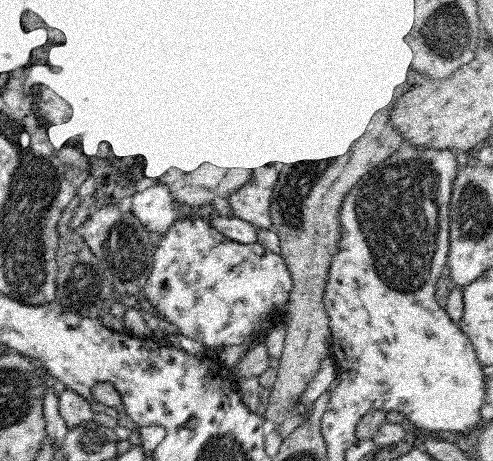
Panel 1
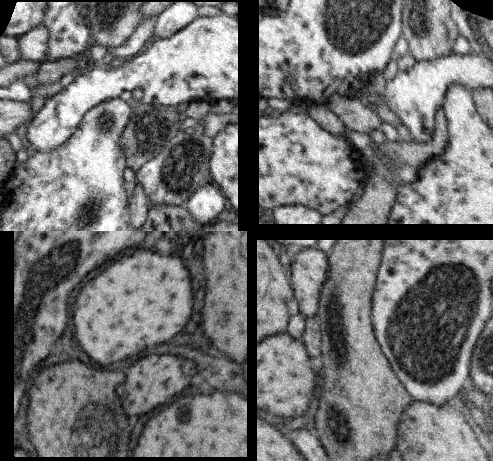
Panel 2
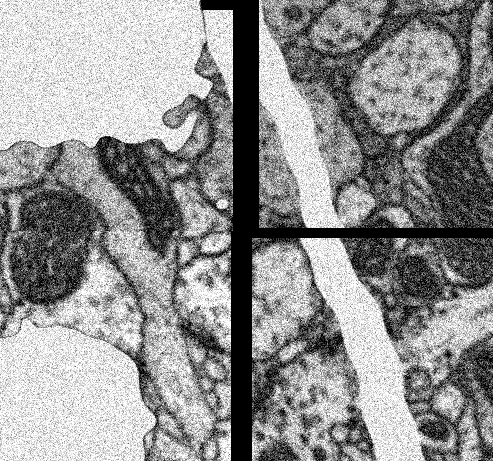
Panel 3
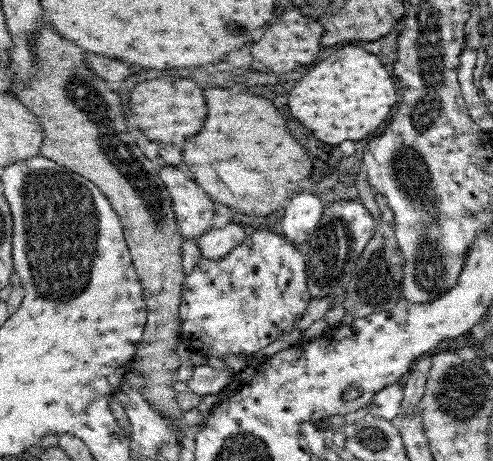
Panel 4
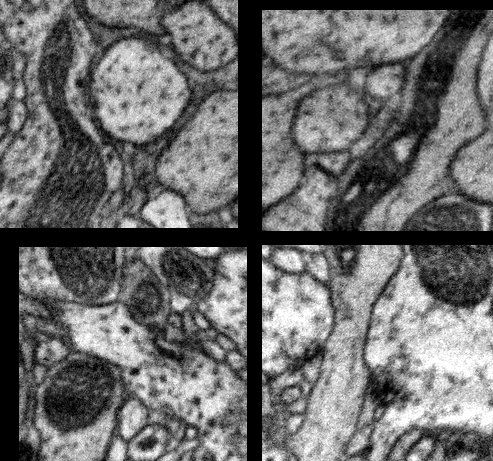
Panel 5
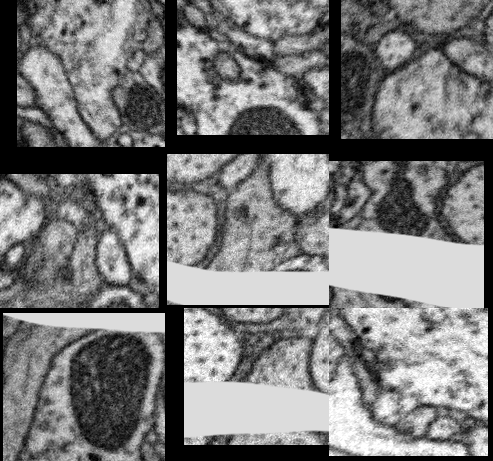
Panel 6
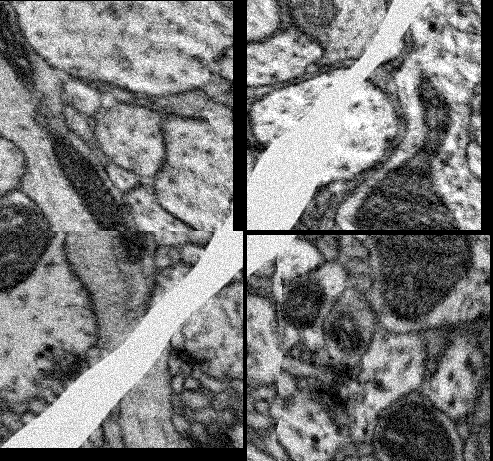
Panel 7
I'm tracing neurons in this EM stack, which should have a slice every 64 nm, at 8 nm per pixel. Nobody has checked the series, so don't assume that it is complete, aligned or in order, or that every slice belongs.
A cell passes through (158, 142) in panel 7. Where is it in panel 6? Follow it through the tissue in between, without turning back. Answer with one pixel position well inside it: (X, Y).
(180, 229)

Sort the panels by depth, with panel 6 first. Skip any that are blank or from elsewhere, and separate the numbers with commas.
6, 2, 4, 1, 3, 5, 7

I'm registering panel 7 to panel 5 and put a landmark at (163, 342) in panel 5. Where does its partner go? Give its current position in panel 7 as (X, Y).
(336, 386)

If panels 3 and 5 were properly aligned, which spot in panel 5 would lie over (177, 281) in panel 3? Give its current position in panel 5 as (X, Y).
(329, 301)

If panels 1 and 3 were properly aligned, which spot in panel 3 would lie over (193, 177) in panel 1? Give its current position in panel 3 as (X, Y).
(287, 187)

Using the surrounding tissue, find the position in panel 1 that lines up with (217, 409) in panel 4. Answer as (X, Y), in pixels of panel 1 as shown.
(242, 398)

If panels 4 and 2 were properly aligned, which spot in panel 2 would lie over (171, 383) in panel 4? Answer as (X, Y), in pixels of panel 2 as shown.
(388, 133)

